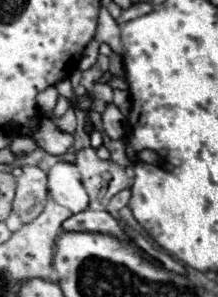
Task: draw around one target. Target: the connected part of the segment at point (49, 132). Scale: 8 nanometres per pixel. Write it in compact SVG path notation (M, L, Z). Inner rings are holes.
M40 119L38 129L34 133L30 133L30 135L38 141L38 145L44 151L48 151L50 155L56 155L56 157L64 155L74 143L72 135L66 135L66 133L58 131L58 127L54 125L52 119Z

